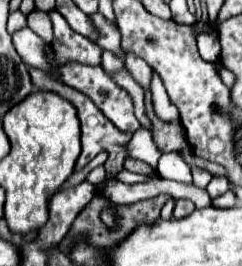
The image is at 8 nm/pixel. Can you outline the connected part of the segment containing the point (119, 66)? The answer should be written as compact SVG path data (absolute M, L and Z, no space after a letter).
M104 51L104 55L102 55L102 67L104 67L108 73L126 71L124 57L116 57L116 55L114 55L114 53L110 53L110 51Z

